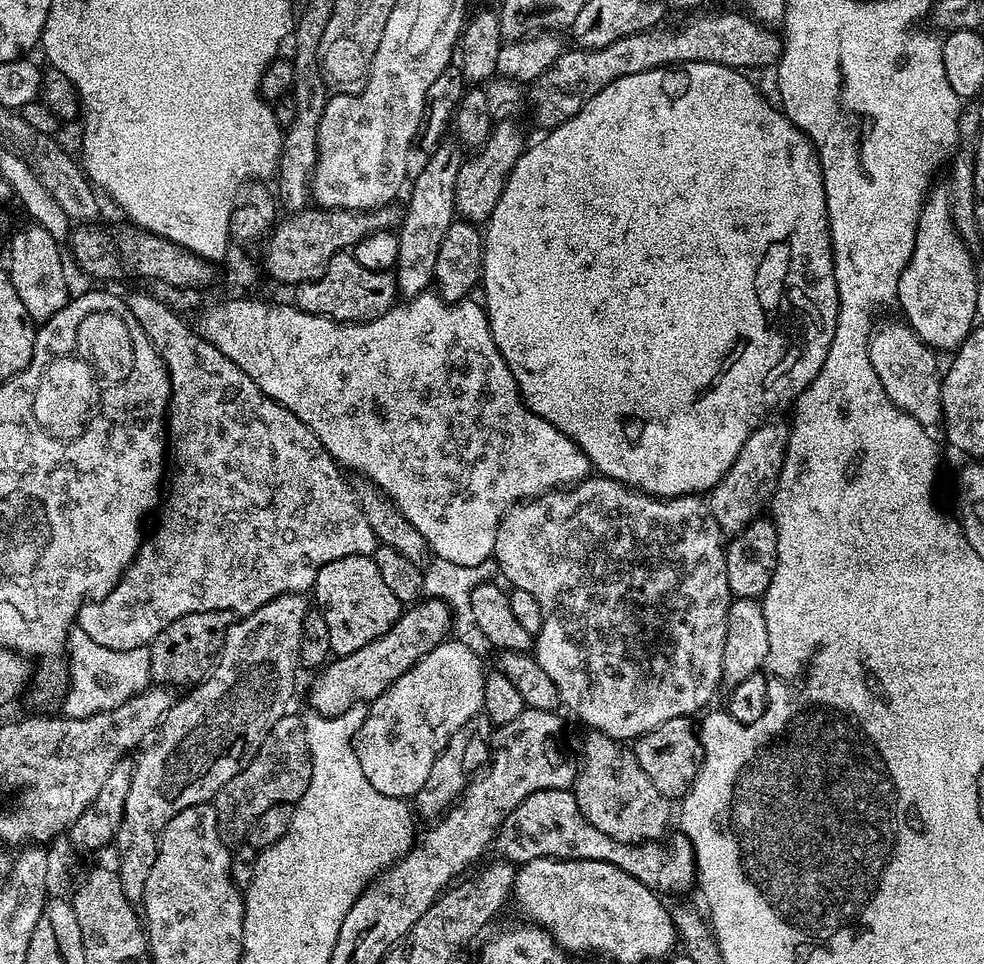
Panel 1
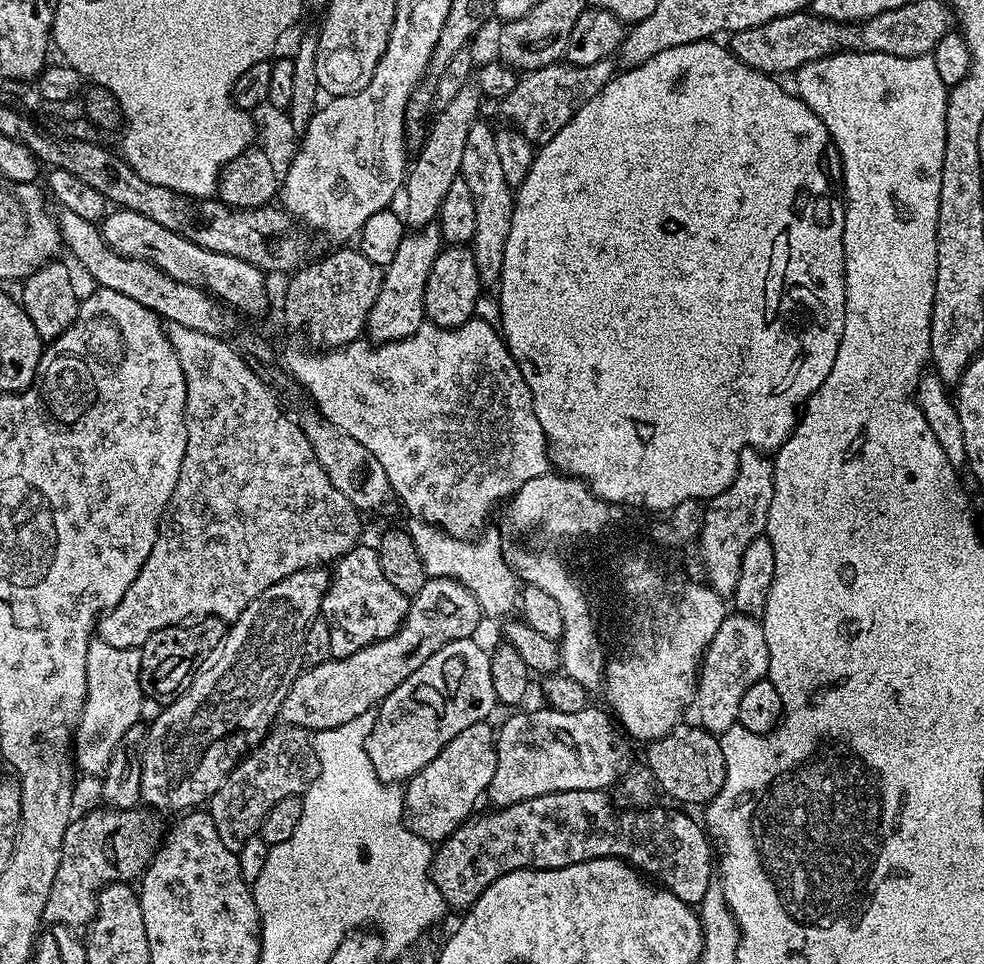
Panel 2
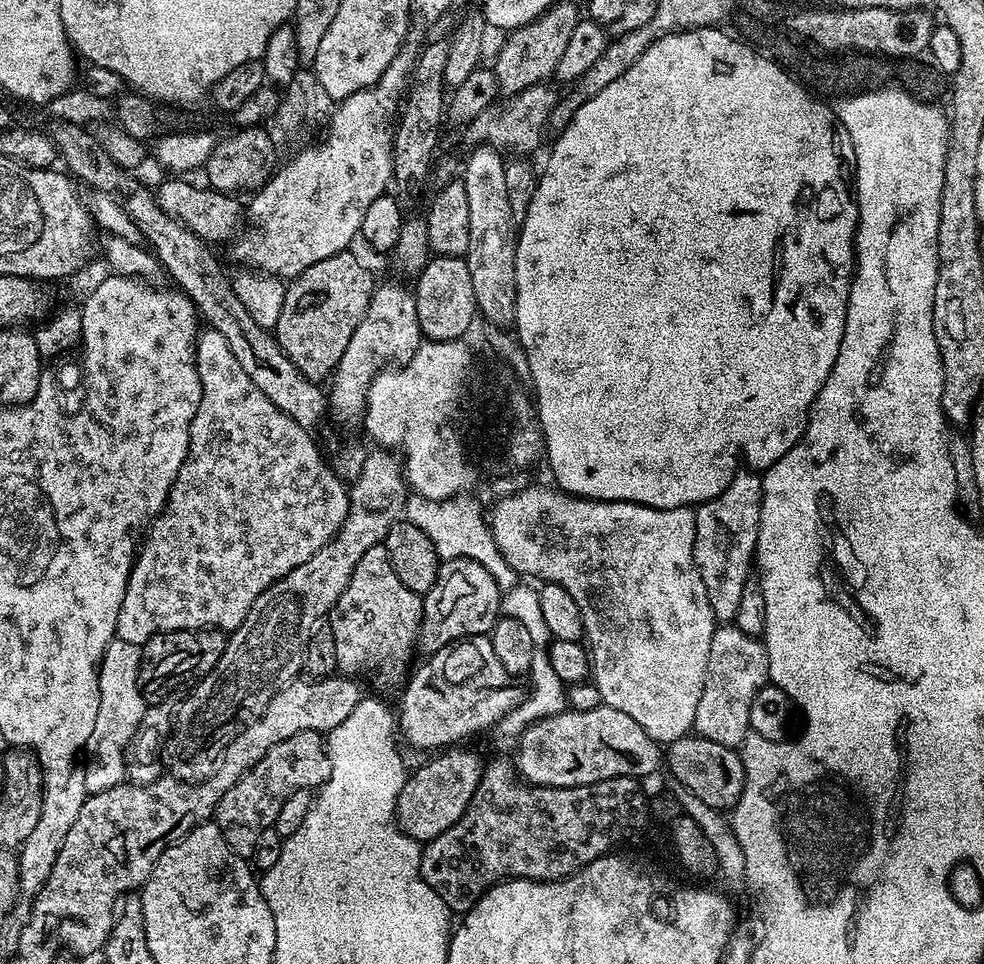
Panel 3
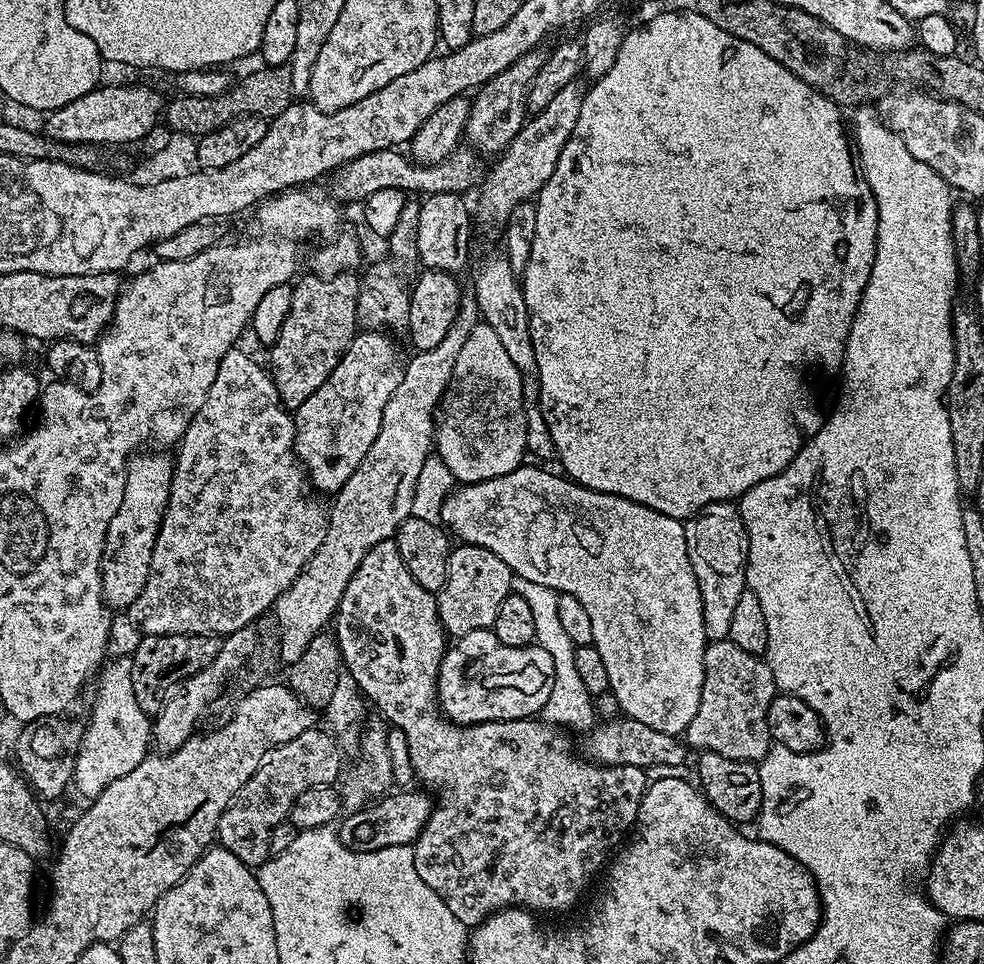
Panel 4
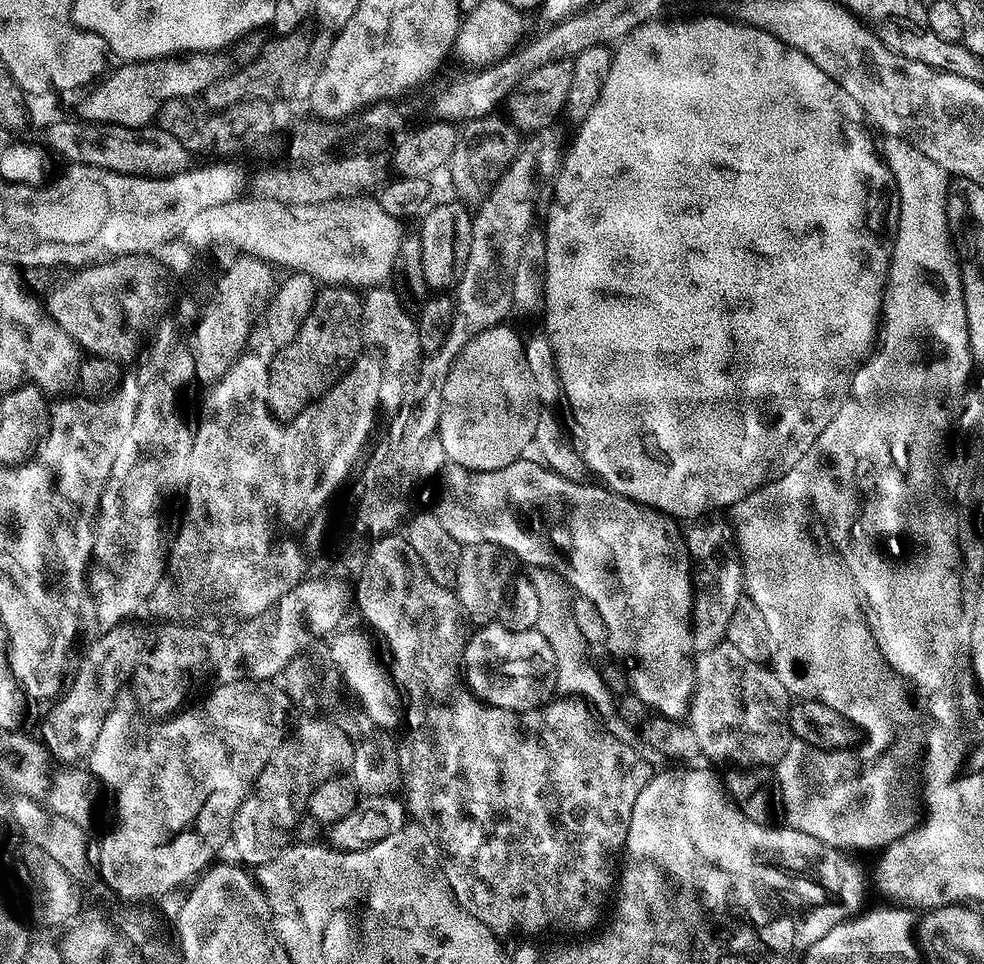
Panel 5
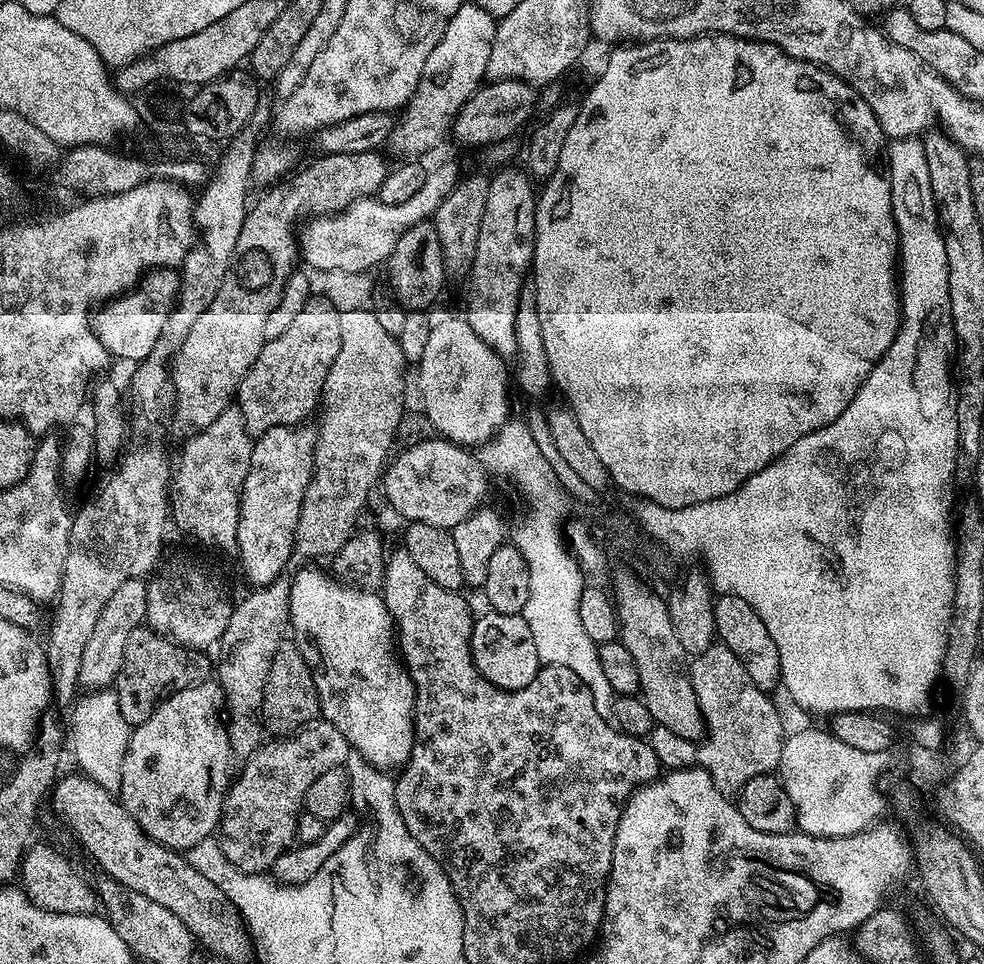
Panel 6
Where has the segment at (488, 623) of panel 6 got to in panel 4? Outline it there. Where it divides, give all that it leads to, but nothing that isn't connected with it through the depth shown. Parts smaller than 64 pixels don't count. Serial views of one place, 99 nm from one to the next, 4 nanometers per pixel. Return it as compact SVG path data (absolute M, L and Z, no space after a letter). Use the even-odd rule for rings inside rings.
M483 628L459 637L456 644L447 649L436 672L436 699L440 711L453 724L481 724L482 722L498 722L499 720L526 720L543 713L546 702L550 698L550 690L554 690L554 658L546 654L546 650L533 642L522 646L506 646L495 634L495 631Z

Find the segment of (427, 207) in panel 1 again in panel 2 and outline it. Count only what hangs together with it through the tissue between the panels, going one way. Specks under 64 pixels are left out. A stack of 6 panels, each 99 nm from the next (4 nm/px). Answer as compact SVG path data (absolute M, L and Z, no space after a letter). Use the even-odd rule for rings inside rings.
M436 222L428 223L424 228L409 231L402 238L402 242L394 254L394 262L390 262L383 269L378 298L368 315L366 332L373 341L405 340L425 324L426 278L430 278L432 263L434 258L438 258L441 250L440 225Z

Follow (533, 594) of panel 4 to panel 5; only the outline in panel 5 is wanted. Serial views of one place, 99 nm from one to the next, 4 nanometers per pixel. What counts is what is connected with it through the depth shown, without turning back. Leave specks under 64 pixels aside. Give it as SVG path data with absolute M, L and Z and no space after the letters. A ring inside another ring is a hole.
M536 566L531 571L532 589L536 595L534 605L536 622L534 627L536 631L544 635L552 651L551 657L555 675L558 674L562 679L569 680L572 683L572 688L576 691L573 693L579 694L587 701L602 727L610 734L614 734L614 738L618 738L618 742L622 742L625 746L632 746L632 743L638 740L637 729L616 713L617 701L614 699L614 695L612 696L611 690L608 689L607 682L600 677L599 670L592 668L591 662L588 661L590 646L582 638L582 634L578 634L578 626L574 626L572 621L569 589L564 581L561 580L560 575L552 571L551 568L539 568Z

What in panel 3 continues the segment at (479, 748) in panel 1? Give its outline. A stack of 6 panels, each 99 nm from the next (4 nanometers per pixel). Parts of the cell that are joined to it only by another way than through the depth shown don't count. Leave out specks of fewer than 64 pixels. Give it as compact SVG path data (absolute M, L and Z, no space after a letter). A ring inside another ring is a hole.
M464 746L441 751L433 755L429 764L424 764L416 773L405 779L396 799L396 823L410 838L427 842L438 838L462 818L470 806L484 773L485 761L476 752L467 752Z

